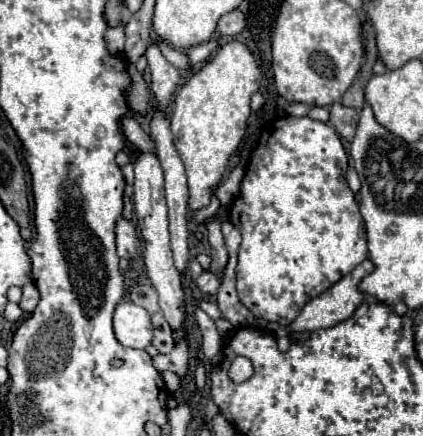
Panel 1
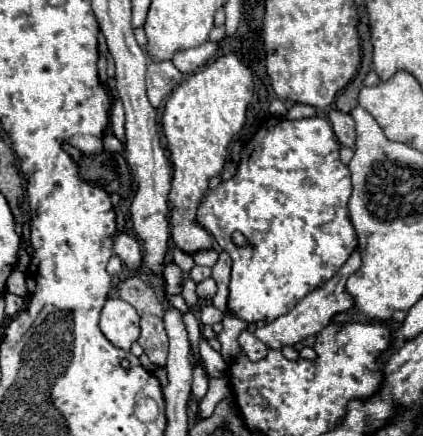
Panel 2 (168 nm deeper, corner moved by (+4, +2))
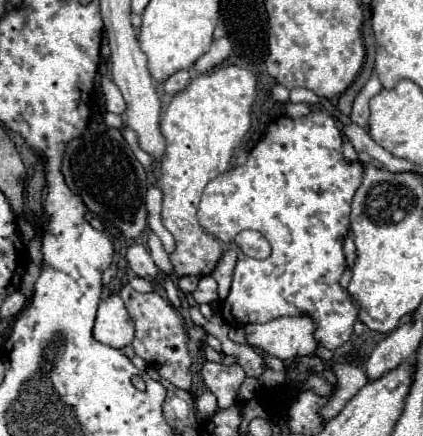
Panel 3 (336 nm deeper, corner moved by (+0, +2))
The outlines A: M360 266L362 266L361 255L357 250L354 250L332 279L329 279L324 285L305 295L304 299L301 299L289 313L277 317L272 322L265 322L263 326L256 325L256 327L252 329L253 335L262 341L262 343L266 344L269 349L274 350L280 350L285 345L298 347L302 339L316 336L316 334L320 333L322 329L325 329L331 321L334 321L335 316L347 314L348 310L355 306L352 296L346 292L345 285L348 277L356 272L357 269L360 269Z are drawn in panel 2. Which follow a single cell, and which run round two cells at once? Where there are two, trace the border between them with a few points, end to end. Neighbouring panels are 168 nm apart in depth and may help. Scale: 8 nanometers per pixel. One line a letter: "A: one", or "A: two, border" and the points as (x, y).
A: one

